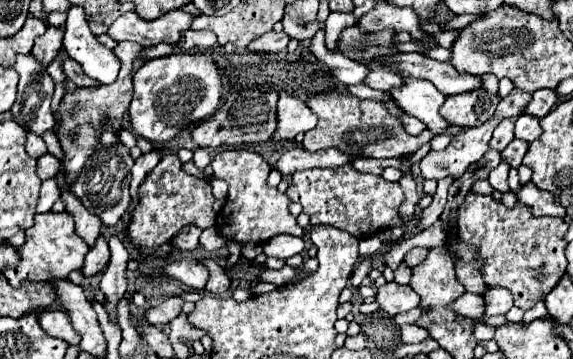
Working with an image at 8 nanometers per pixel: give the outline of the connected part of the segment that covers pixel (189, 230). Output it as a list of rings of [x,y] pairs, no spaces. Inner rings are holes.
[[[185,225],[173,239],[173,247],[177,249],[183,249],[183,251],[195,251],[197,245],[199,245],[199,235],[201,235],[201,229],[195,227],[195,225]]]

